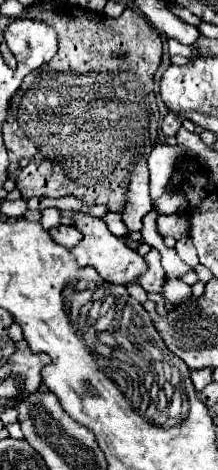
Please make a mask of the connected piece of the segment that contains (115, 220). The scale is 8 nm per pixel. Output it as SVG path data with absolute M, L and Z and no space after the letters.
M106 213L104 217L104 223L108 225L108 229L112 231L112 233L116 233L118 237L124 237L128 231L126 231L126 227L124 227L124 223L122 223L122 215L120 213Z

